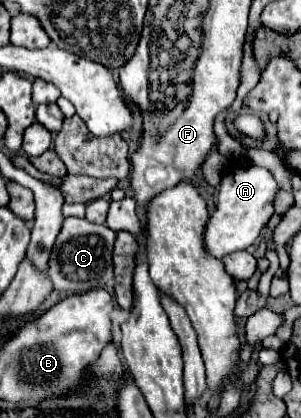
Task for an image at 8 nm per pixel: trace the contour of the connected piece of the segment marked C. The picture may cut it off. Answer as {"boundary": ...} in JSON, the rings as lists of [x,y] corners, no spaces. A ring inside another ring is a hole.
{"boundary":[[[66,218],[64,226],[54,242],[48,260],[48,276],[56,290],[64,290],[68,294],[86,292],[92,288],[108,288],[114,280],[112,274],[112,248],[114,248],[116,232],[106,224],[98,226],[88,222],[86,218]]]}

